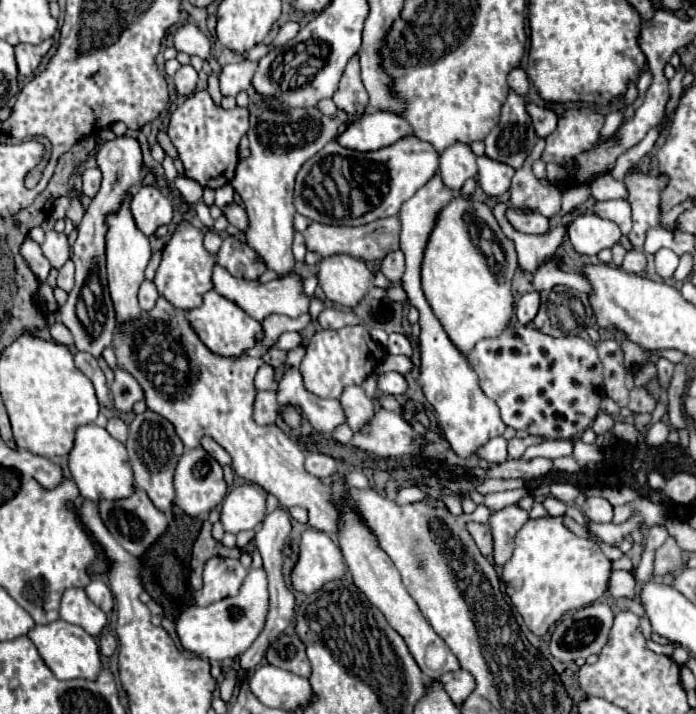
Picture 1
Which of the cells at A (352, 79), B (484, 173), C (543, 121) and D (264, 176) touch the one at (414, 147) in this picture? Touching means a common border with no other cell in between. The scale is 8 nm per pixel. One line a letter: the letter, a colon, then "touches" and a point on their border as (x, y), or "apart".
A: apart
B: apart
C: apart
D: touches (299, 170)

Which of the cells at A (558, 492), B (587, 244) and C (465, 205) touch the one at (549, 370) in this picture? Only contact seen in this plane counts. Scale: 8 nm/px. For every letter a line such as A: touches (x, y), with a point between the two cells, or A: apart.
A: apart
B: apart
C: touches (488, 337)

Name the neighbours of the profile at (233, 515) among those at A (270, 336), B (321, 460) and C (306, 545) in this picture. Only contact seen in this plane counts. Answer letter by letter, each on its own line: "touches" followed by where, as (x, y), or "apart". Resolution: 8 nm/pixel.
A: apart
B: apart
C: apart

